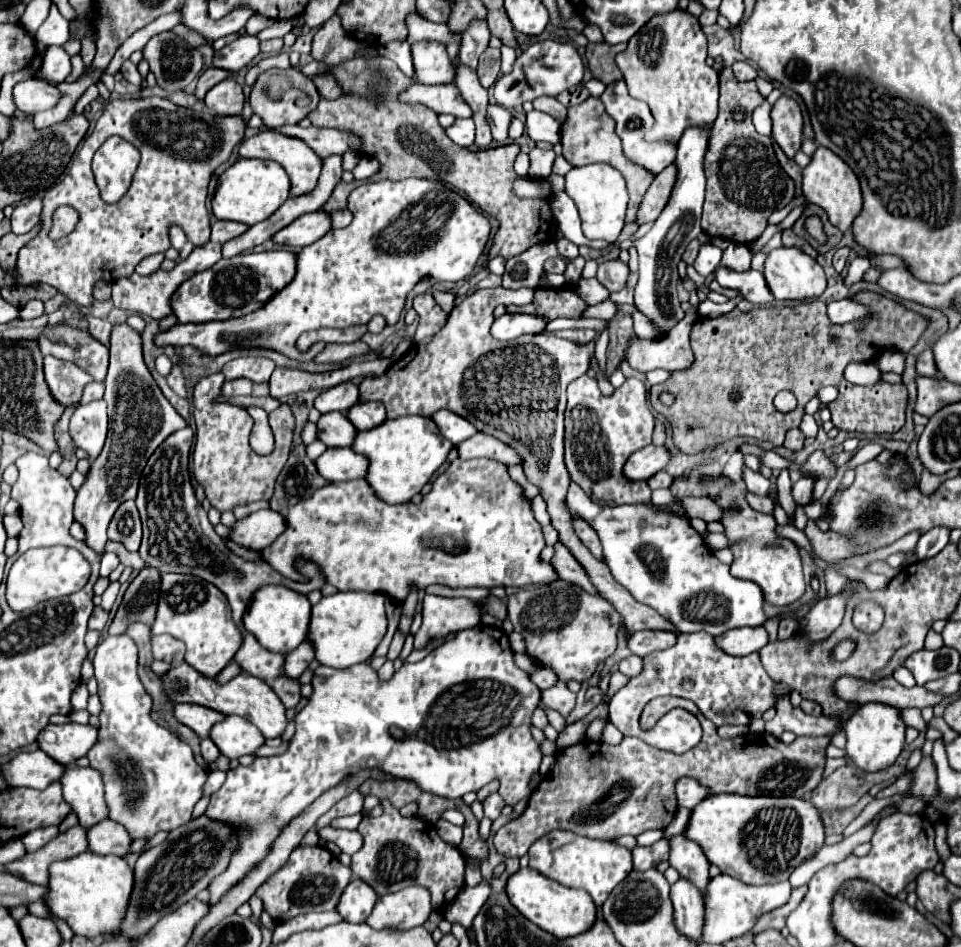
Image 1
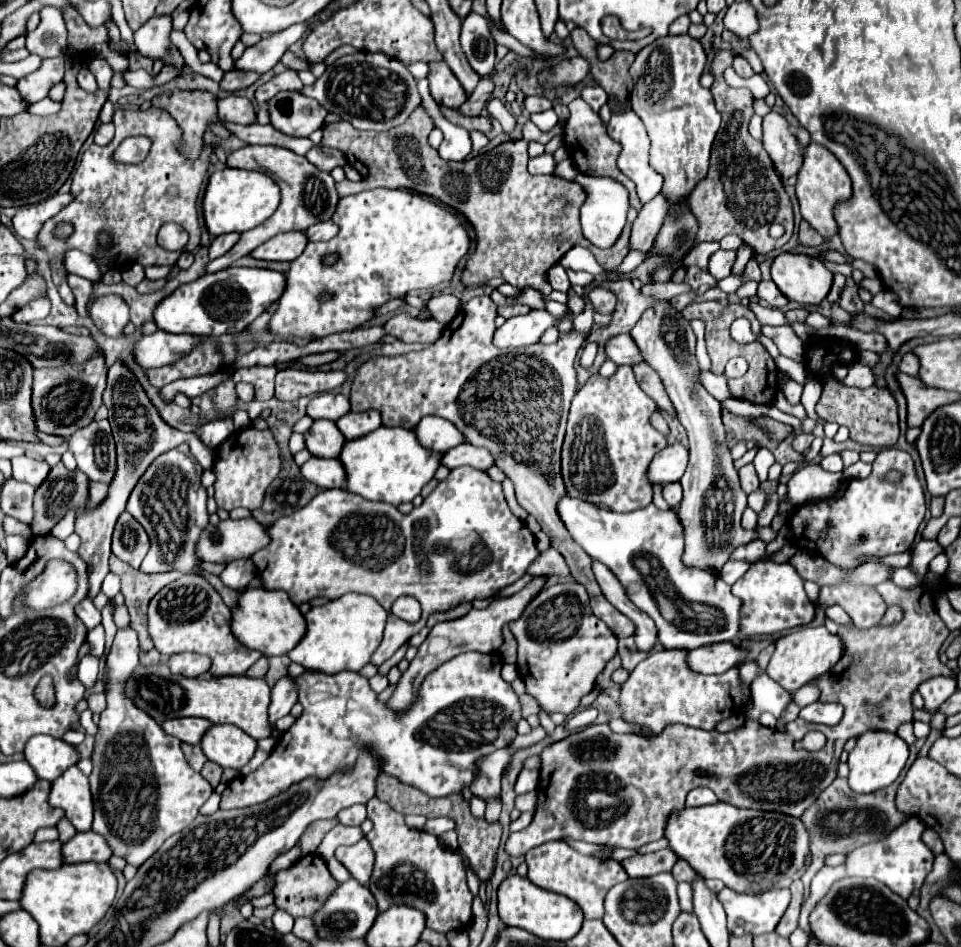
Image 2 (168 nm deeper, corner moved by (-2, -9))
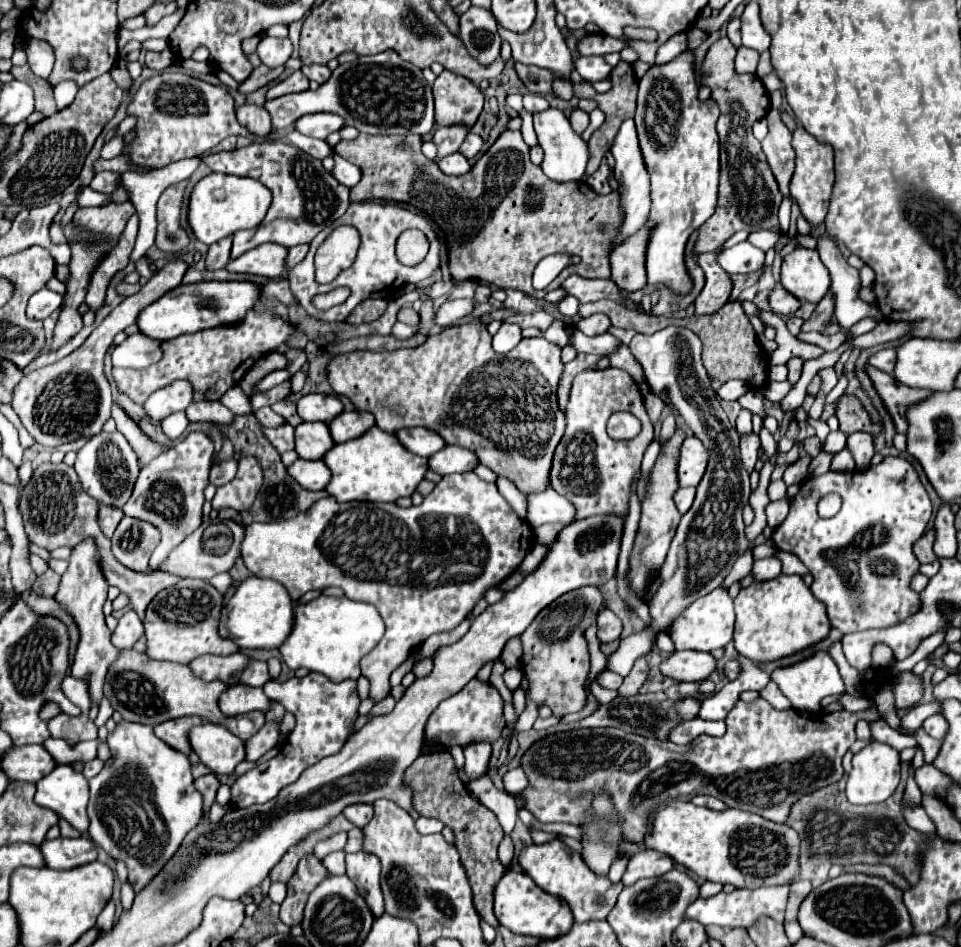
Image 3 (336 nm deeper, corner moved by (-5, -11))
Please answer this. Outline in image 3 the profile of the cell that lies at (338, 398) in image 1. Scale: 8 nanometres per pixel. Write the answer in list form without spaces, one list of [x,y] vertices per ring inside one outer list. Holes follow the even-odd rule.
[[[306,394],[298,400],[296,408],[302,420],[308,420],[308,422],[318,420],[326,424],[344,410],[342,402],[332,394]]]

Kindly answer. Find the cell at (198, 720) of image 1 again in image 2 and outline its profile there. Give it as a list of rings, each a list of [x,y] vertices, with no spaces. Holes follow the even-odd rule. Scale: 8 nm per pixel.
[[[175,718],[175,720],[163,722],[161,726],[167,734],[179,738],[181,742],[199,744],[203,734],[207,732],[207,728],[211,728],[211,722],[203,720],[203,718]]]

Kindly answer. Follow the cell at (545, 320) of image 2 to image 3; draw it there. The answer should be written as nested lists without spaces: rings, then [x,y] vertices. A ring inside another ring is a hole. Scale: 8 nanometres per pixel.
[[[504,322],[504,324],[500,326],[500,330],[494,334],[492,346],[494,346],[494,350],[496,350],[498,354],[506,354],[506,352],[510,352],[514,346],[518,346],[520,340],[522,340],[522,336],[520,336],[520,326]]]

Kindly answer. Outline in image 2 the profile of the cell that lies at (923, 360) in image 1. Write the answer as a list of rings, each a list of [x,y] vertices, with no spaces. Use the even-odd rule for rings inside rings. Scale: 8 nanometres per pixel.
[[[913,352],[903,354],[903,360],[899,362],[899,370],[905,372],[905,374],[911,374],[911,376],[917,376],[917,372],[919,372],[919,360],[913,356]]]

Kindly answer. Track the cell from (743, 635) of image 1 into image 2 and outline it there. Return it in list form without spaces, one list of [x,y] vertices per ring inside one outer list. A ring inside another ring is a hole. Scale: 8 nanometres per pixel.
[[[719,642],[691,650],[687,660],[689,666],[701,674],[723,674],[729,668],[743,664],[747,654],[745,648],[735,646],[733,642]]]

